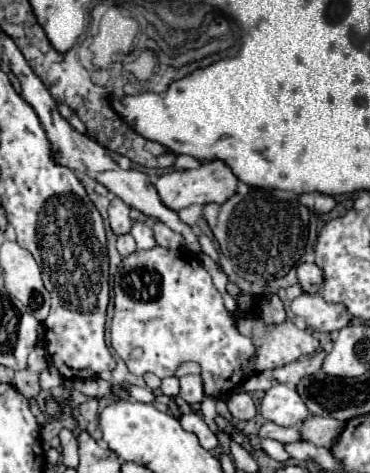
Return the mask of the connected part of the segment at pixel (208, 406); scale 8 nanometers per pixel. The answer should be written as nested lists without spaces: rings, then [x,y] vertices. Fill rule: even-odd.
[[[203,398],[203,402],[201,402],[201,412],[203,412],[203,418],[207,420],[207,424],[211,426],[211,430],[215,432],[215,434],[219,434],[219,430],[215,428],[215,422],[213,422],[213,418],[217,416],[217,410],[215,410],[215,400],[213,398]]]

